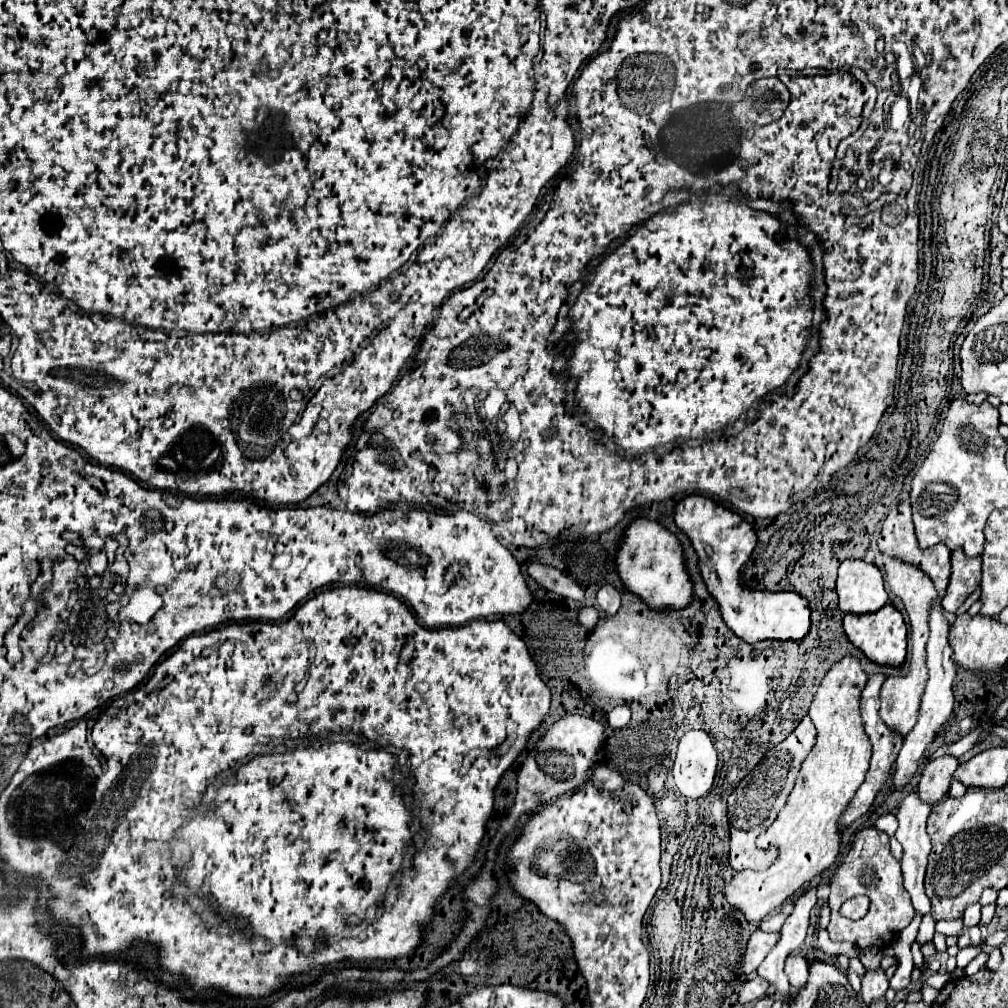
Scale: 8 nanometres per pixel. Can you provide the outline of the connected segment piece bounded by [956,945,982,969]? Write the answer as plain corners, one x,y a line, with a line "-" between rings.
982,945
980,947
968,947
968,949
960,949
958,955
956,955
956,961
958,961
958,967
964,969
978,953
982,951

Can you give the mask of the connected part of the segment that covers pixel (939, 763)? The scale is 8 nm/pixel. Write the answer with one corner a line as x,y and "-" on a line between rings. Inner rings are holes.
942,755
928,763
922,771
922,779
918,783
918,793
922,799
930,801
932,805
938,803
938,799
950,789
952,775
958,769
958,759
952,755

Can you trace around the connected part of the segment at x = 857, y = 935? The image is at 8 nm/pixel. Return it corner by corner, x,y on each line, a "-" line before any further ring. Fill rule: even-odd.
866,827
856,833
852,847
848,855
844,857
844,863
838,867
830,881
830,897
828,903
832,907
832,919
828,925
828,933
832,941
846,941
860,949
874,947
874,949
886,949
894,941
894,937
912,921
914,909
910,903
910,895
906,893
902,885
902,873
900,863
890,853
890,837
876,829
-
856,895
868,895
870,897
870,911
866,917
858,921
850,921
838,913
840,905

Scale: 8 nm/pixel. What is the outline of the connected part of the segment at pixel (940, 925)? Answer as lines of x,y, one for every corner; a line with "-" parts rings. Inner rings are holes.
938,921
936,931
944,935
956,935
958,931
962,931
962,921

